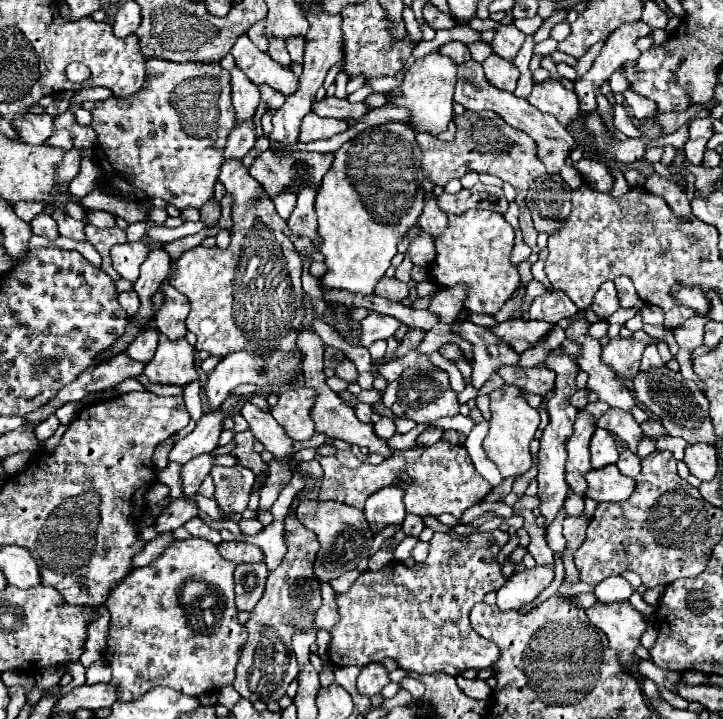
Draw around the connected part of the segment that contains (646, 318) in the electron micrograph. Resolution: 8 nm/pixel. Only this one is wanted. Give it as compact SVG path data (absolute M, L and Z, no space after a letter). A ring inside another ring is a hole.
M645 304L641 308L641 316L644 323L652 325L662 325L664 321L664 313L661 308Z

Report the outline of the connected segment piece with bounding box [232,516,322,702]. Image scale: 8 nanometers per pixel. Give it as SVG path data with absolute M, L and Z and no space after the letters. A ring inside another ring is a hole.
M286 516L284 530L288 554L284 556L282 564L274 572L270 572L264 596L250 614L250 620L246 624L248 642L240 652L236 678L232 684L234 690L250 702L280 700L286 694L288 684L298 676L298 662L290 646L292 636L296 632L296 628L292 626L304 626L304 632L308 632L312 628L314 614L322 604L320 582L314 578L312 572L312 562L320 548L314 532L306 530L296 520L296 516Z

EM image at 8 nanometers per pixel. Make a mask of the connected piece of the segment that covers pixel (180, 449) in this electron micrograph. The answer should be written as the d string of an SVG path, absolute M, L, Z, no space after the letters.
M230 396L230 398L226 398L226 402L222 404L220 410L216 410L212 414L204 414L196 422L194 432L190 432L188 436L184 436L176 442L176 446L168 454L168 460L184 466L194 456L204 454L204 452L212 452L218 446L218 438L222 432L222 420L240 400L242 400L240 396Z

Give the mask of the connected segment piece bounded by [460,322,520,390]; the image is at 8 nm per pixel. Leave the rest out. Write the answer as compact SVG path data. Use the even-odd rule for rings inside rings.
M472 322L460 324L460 336L474 346L474 364L472 364L472 386L478 390L490 378L494 370L504 364L516 364L518 354L512 346L504 344L490 328L476 326Z

